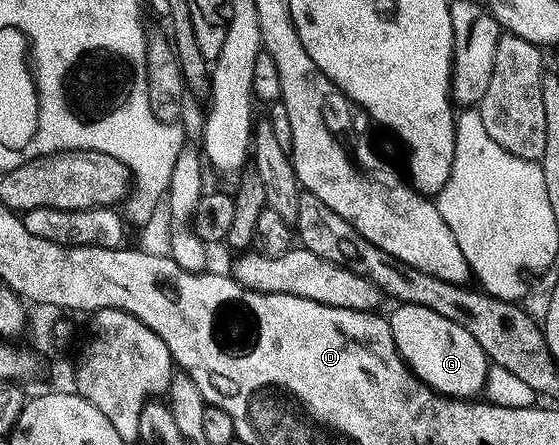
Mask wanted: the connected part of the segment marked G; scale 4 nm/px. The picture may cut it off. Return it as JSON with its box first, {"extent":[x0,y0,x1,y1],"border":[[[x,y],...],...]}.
{"extent":[389,304,491,399],"border":[[[402,304],[396,309],[389,317],[396,347],[422,384],[449,399],[473,399],[486,388],[491,363],[473,335],[429,308]]]}

